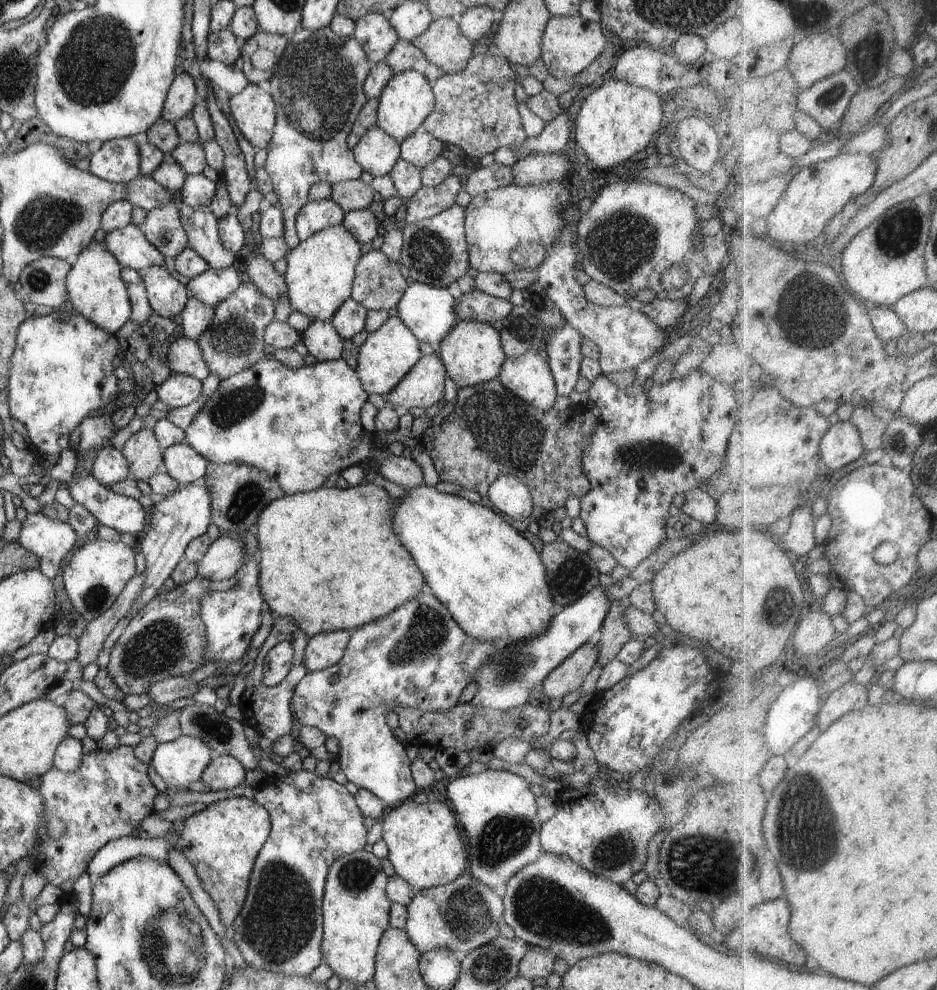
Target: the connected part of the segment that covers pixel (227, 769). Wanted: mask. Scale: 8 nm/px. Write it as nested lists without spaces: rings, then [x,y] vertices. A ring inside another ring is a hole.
[[[230,754],[218,755],[205,767],[201,781],[212,791],[232,790],[245,782],[247,771]]]

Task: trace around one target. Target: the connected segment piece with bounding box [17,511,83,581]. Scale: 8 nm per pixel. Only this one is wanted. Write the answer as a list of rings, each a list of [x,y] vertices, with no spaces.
[[[37,512],[28,514],[22,521],[22,531],[18,543],[36,556],[40,571],[50,580],[62,572],[62,560],[81,544],[81,539],[69,526]]]

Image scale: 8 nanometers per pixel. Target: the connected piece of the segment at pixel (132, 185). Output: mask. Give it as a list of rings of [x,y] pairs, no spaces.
[[[139,175],[124,185],[126,201],[133,206],[140,207],[146,211],[158,208],[162,204],[168,204],[173,199],[173,194],[166,188],[162,188],[150,176]]]

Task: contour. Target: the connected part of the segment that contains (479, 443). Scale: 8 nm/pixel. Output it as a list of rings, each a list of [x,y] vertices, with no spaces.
[[[498,378],[472,387],[460,387],[457,393],[454,412],[446,416],[442,423],[431,425],[420,436],[420,443],[426,449],[434,462],[434,468],[441,482],[451,482],[460,488],[478,492],[482,497],[482,504],[486,504],[486,492],[492,482],[502,475],[518,478],[530,492],[533,499],[534,512],[530,522],[537,522],[543,514],[552,514],[557,509],[566,505],[569,497],[578,500],[589,492],[590,482],[585,478],[580,466],[580,452],[592,432],[596,430],[598,420],[587,408],[570,405],[565,412],[548,410],[538,412],[524,400],[509,392]]]

